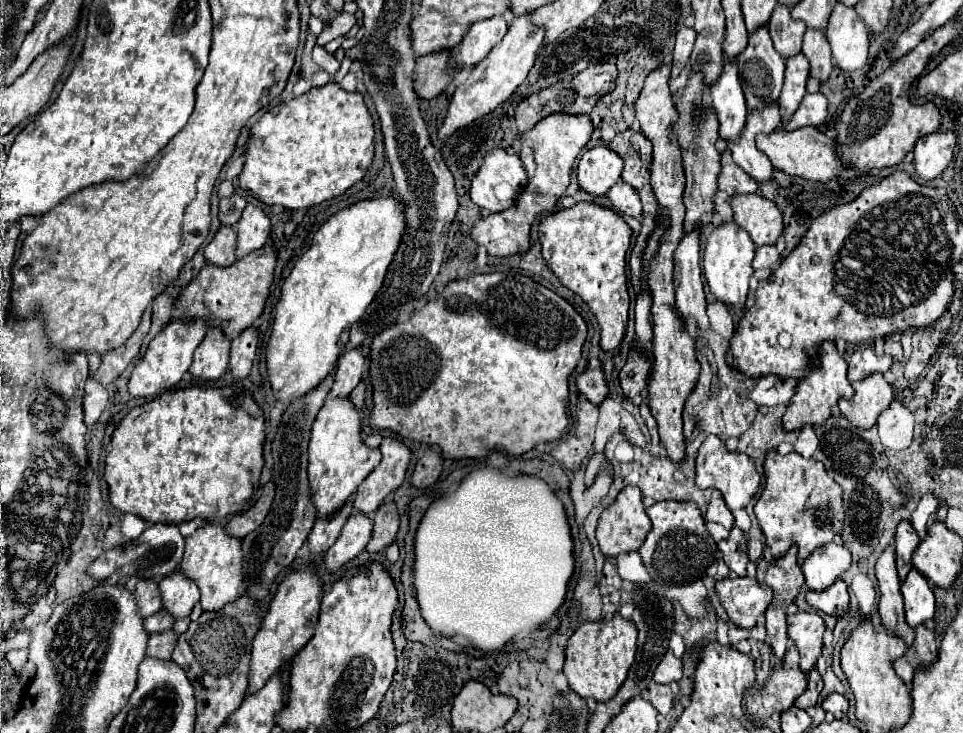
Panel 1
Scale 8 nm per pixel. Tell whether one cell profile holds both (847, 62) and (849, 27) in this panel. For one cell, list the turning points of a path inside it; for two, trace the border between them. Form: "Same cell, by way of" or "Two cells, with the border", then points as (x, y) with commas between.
Same cell, by way of (844, 53)

